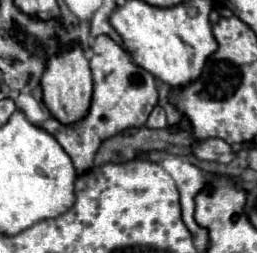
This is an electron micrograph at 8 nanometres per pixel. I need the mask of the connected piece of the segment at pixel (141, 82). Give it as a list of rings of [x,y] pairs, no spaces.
[[[100,35],[96,37],[92,53],[94,55],[90,59],[90,69],[94,75],[94,95],[92,95],[92,105],[88,109],[88,115],[72,125],[64,125],[56,119],[48,119],[40,123],[40,127],[50,131],[50,135],[54,135],[58,143],[64,147],[64,151],[72,157],[72,163],[78,175],[92,169],[94,155],[104,139],[128,127],[144,127],[148,115],[158,103],[154,75],[150,75],[148,71],[142,71],[118,43],[114,43],[106,35]]]

